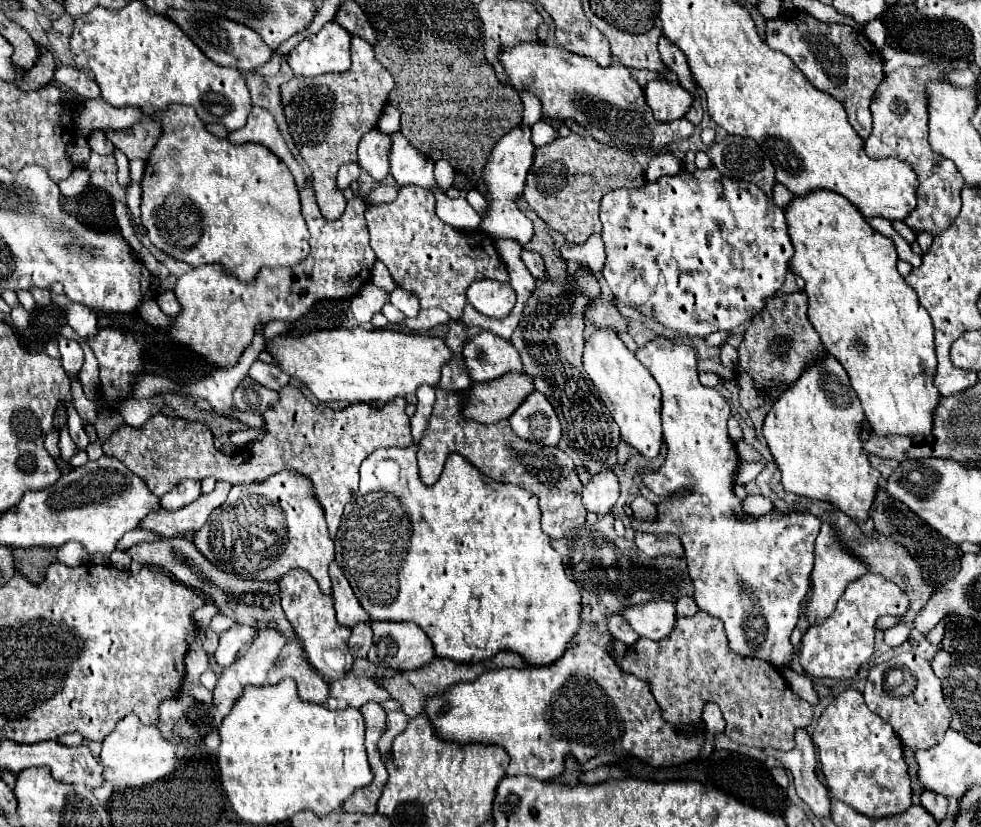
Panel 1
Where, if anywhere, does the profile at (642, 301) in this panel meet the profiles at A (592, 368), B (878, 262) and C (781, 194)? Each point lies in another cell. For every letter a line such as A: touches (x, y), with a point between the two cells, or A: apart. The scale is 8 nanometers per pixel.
A: apart
B: touches (789, 237)
C: touches (775, 203)

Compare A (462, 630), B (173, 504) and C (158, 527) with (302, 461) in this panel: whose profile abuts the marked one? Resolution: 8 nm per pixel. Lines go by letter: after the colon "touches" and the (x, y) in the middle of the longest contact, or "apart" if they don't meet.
A: touches (359, 479)
B: touches (179, 482)
C: touches (225, 481)

